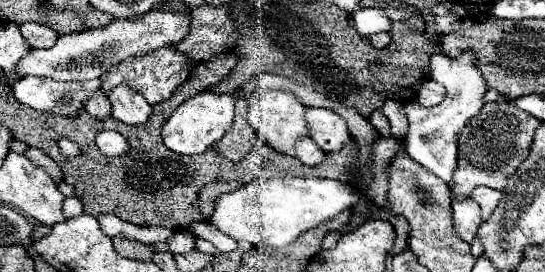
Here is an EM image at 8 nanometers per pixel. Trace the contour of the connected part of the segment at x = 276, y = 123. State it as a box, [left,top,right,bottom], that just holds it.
[242,91,309,157]

